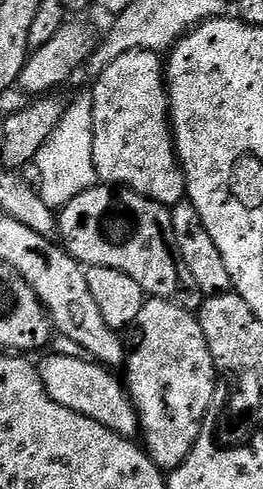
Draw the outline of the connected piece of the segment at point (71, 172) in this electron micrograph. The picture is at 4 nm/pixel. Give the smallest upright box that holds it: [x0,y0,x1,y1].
[35,93,99,212]

